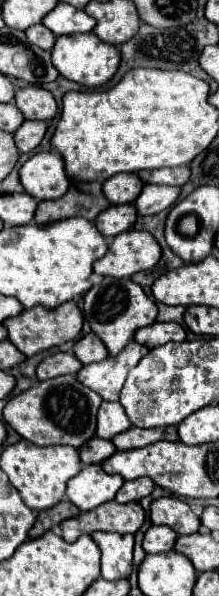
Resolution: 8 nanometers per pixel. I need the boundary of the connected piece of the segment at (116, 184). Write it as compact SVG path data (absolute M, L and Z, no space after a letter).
M115 174L103 182L103 194L111 204L131 204L141 194L143 182L137 174Z

